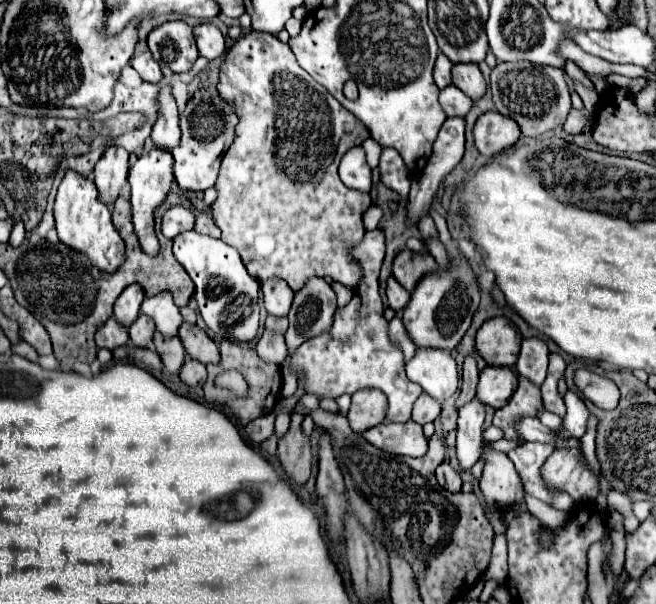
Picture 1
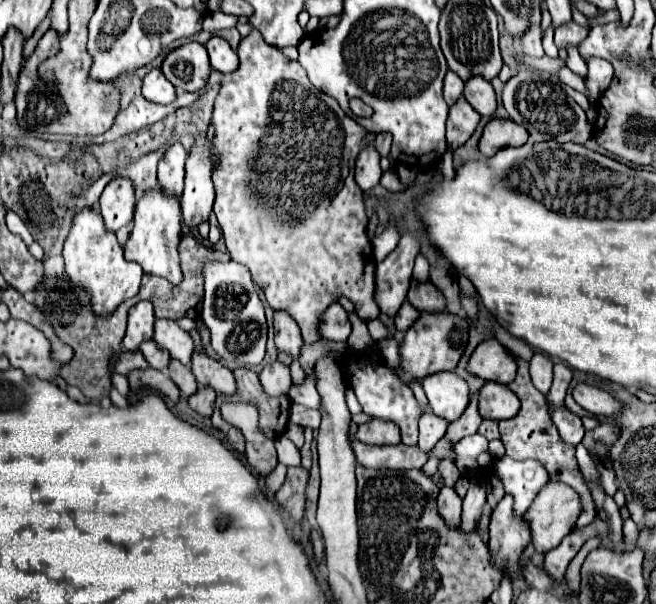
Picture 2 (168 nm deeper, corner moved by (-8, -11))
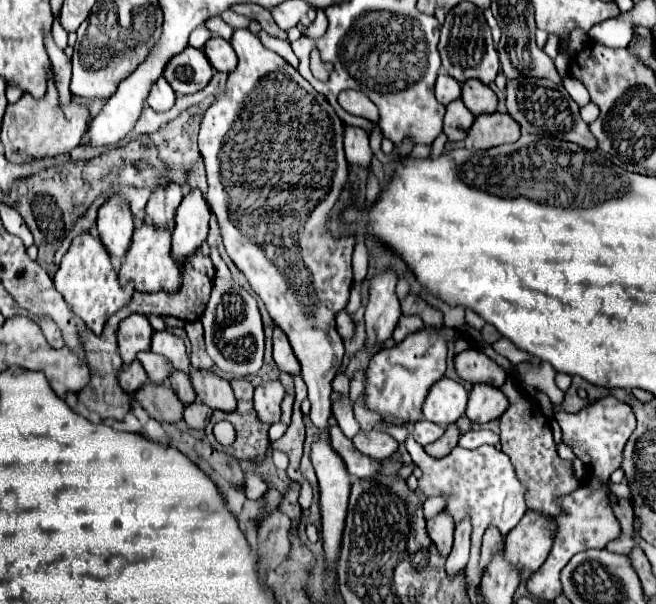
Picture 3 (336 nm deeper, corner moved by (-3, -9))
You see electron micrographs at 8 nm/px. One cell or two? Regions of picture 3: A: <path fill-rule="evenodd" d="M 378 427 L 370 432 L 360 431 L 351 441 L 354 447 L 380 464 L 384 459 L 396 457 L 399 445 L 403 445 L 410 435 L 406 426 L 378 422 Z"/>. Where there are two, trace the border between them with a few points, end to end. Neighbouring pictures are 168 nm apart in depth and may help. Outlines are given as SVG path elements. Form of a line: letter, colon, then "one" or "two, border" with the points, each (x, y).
A: two, border (379, 428), (387, 432), (399, 444)

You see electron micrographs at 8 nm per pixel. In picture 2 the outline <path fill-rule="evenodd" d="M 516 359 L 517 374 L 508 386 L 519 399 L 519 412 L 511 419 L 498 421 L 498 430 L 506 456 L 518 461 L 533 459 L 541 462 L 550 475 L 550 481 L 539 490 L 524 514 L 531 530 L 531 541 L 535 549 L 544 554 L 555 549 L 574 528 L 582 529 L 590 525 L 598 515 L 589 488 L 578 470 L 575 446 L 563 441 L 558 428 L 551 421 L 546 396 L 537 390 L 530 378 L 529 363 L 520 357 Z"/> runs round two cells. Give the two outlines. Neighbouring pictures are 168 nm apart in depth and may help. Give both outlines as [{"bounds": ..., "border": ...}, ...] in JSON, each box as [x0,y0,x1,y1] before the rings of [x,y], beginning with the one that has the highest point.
[{"bounds":[498,357,598,529],"border":[[[516,357],[516,359],[518,364],[517,374],[508,386],[519,399],[519,412],[511,419],[498,421],[498,430],[500,431],[501,441],[505,445],[506,456],[518,461],[533,459],[541,462],[548,471],[551,481],[562,481],[573,487],[574,491],[577,491],[577,494],[580,495],[582,504],[582,512],[577,518],[576,528],[582,529],[582,527],[590,525],[598,515],[589,488],[578,470],[575,446],[568,445],[563,441],[558,428],[551,421],[546,396],[537,390],[530,378],[529,363],[520,357]]]},{"bounds":[524,481,582,554],"border":[[[549,481],[539,490],[531,507],[525,512],[524,518],[529,523],[531,530],[531,541],[535,549],[544,554],[555,549],[562,539],[572,533],[576,528],[576,521],[582,512],[580,495],[573,487],[562,481]]]}]

